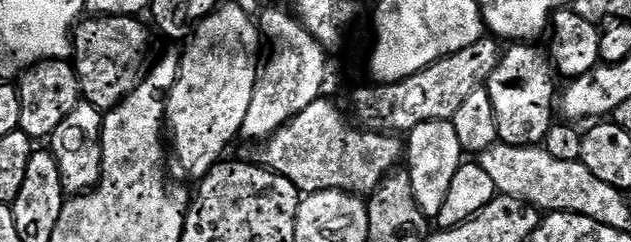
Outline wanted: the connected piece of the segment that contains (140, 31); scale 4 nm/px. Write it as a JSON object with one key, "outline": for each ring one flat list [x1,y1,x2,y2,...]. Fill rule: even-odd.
{"outline":[[91,16,76,23,73,29,73,63,79,81,82,84,82,99,88,104,97,106,101,113,108,113,116,108,143,81,149,71,147,64,147,47,151,36,147,28,133,16]]}

